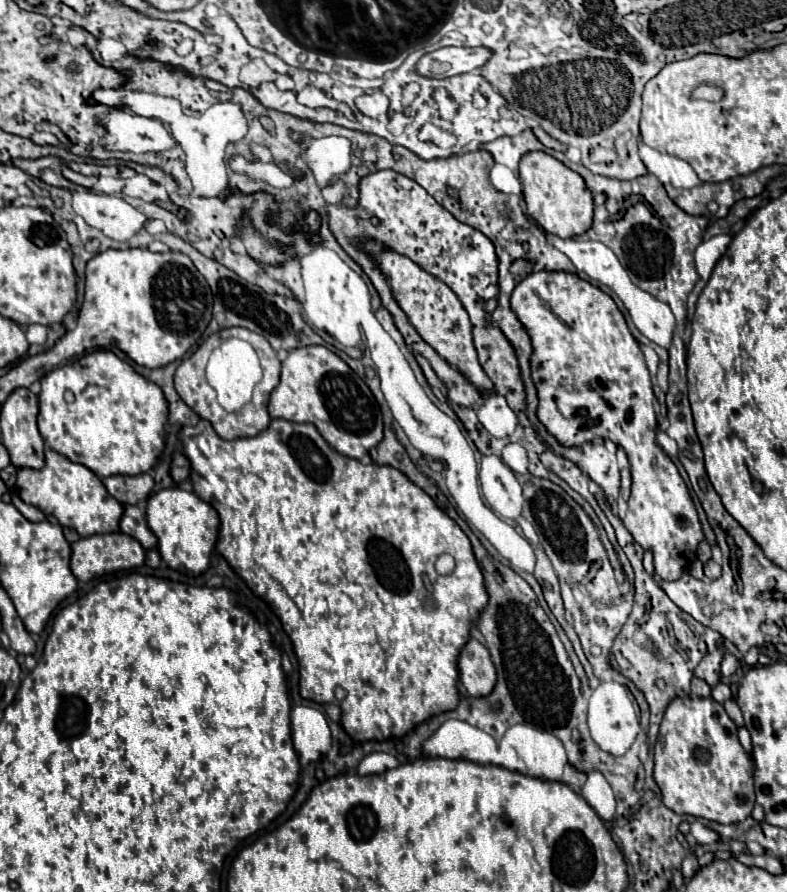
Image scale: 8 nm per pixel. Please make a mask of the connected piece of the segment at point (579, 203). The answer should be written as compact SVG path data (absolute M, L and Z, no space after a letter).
M543 151L523 155L519 163L519 177L523 181L523 199L527 203L527 215L541 225L545 233L571 239L583 235L593 223L593 197L585 187L581 175L567 169L563 163Z

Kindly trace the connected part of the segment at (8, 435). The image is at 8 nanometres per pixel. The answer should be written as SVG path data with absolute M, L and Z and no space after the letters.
M29 389L13 391L1 407L1 437L3 445L11 455L11 463L15 467L31 467L43 469L45 467L45 441L37 429L37 415L39 415L39 401Z

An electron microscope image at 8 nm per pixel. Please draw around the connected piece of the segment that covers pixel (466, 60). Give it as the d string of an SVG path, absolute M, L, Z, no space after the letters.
M443 47L433 53L425 53L419 63L415 65L415 71L421 77L429 79L445 79L451 75L461 75L479 69L487 59L489 51L483 47Z

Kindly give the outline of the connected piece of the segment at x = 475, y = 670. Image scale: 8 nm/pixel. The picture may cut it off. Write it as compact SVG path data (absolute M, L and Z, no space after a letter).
M473 637L459 655L459 679L471 697L491 695L497 685L497 671L489 651Z

